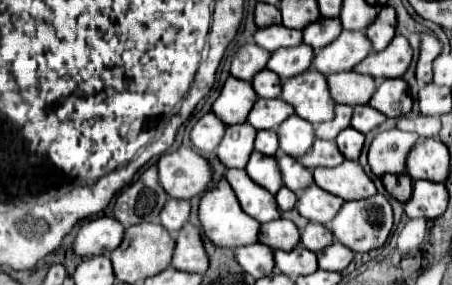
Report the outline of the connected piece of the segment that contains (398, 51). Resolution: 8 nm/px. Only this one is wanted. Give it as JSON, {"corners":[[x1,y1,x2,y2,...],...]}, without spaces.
{"corners":[[396,34,390,46,382,52,372,52,366,60,356,66,356,72,374,78,402,78,412,64,414,52,402,34]]}

